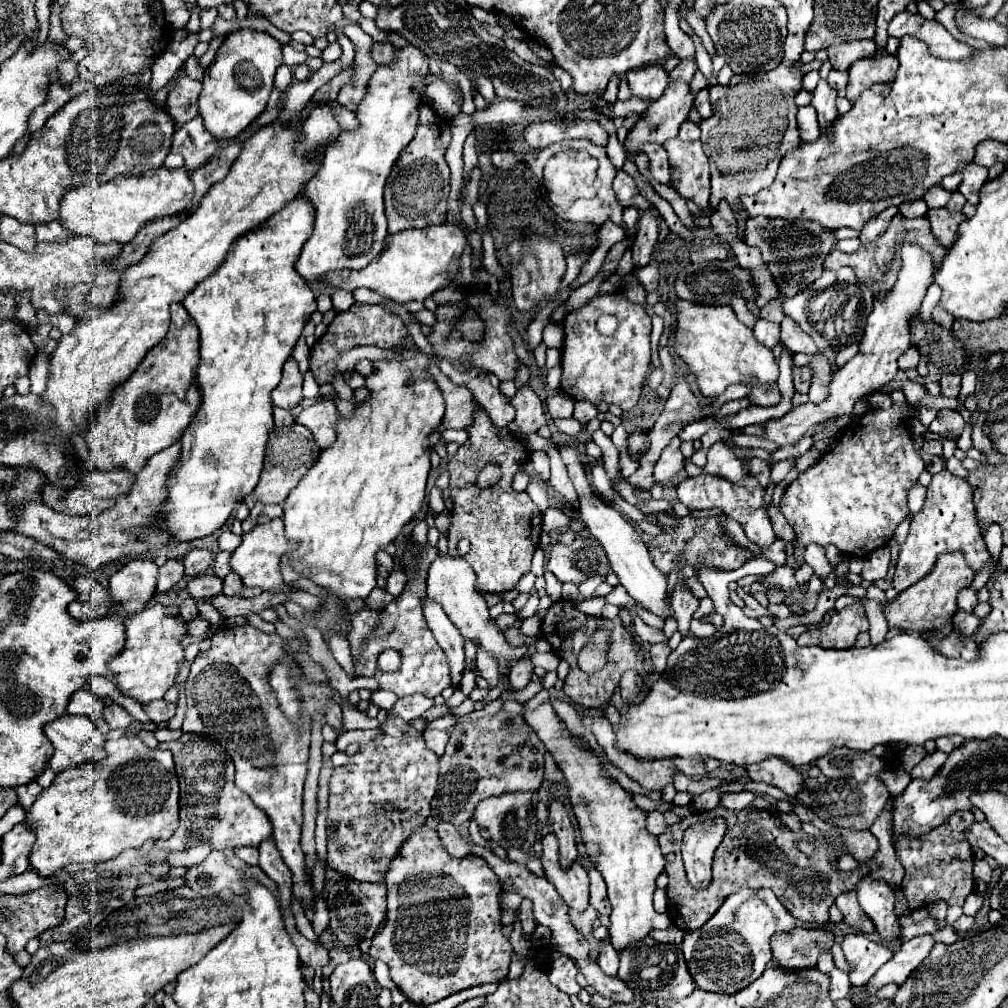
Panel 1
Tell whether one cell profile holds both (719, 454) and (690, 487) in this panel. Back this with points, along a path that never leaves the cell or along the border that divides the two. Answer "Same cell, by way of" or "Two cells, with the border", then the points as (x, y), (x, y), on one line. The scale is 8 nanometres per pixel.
Two cells, with the border (703, 472), (709, 473), (710, 475), (719, 475), (724, 479), (729, 479), (732, 483), (741, 483), (745, 479), (746, 473)

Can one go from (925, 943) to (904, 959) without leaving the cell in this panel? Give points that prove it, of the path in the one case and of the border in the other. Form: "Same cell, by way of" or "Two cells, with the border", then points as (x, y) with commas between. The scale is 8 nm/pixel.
Same cell, by way of (914, 955)

